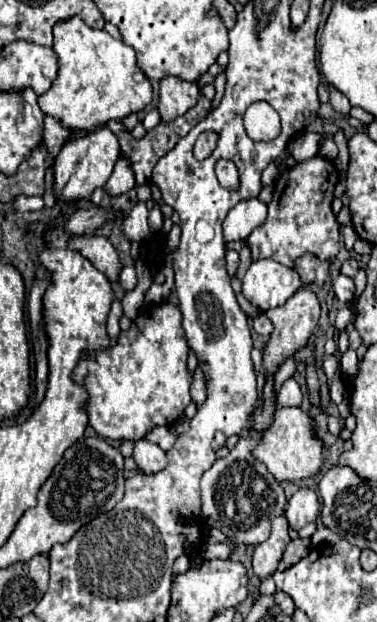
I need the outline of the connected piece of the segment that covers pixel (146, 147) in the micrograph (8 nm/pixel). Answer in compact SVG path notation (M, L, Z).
M200 96L198 104L196 104L194 108L190 108L184 116L176 118L174 122L160 122L156 128L148 130L146 136L140 138L140 140L136 140L136 138L130 134L130 130L124 128L124 124L122 124L120 120L110 120L110 122L106 124L106 126L108 126L108 128L118 136L122 154L130 160L130 166L132 166L132 172L134 172L134 178L136 178L136 186L140 186L140 184L148 184L150 174L152 174L152 168L154 168L154 164L160 160L160 156L164 156L166 152L170 152L170 150L174 148L174 144L176 144L182 136L186 136L188 130L190 130L194 124L198 124L198 122L208 114L210 108L212 108L212 102L206 100L204 96Z

